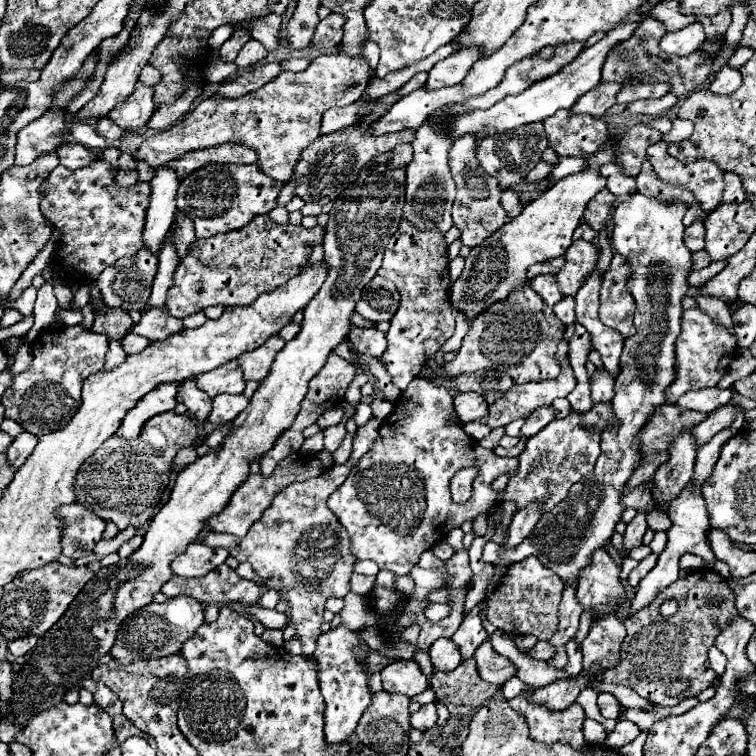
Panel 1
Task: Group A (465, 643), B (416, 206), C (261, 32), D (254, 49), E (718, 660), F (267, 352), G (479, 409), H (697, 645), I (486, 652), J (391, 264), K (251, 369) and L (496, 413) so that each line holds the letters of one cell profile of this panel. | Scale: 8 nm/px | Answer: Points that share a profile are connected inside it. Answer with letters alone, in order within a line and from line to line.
A
B
C
D
E
F K
G
H
I
J
L

